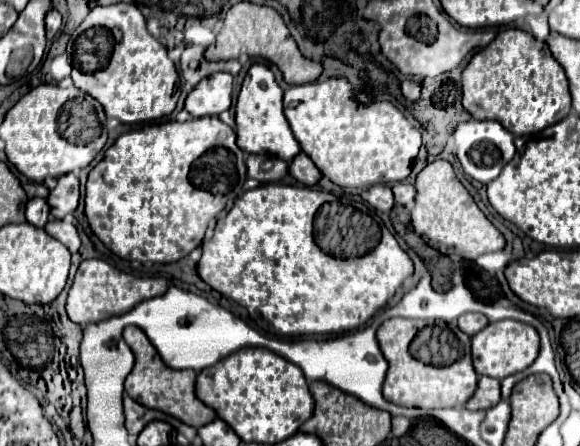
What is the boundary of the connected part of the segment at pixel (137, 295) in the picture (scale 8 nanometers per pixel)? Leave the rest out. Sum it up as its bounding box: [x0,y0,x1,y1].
[66,259,168,325]

